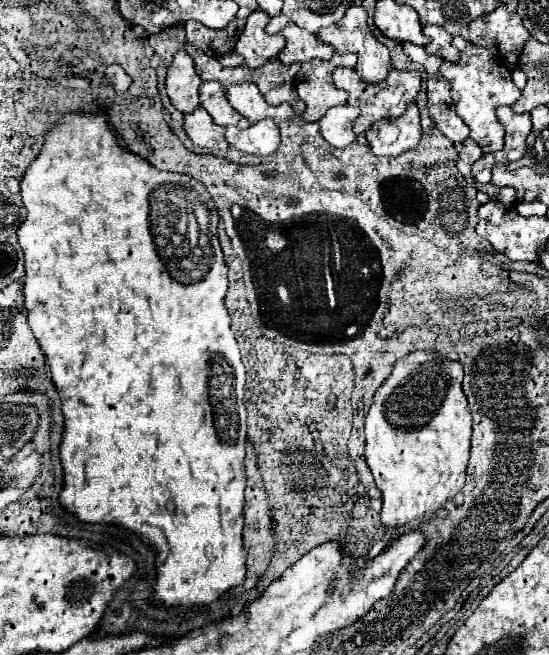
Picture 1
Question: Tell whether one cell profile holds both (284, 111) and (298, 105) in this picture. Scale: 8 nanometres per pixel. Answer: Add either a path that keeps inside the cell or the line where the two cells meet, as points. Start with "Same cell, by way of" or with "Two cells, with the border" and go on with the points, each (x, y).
Two cells, with the border (264, 96), (265, 101), (272, 106), (279, 106), (285, 103), (290, 104), (299, 115)

